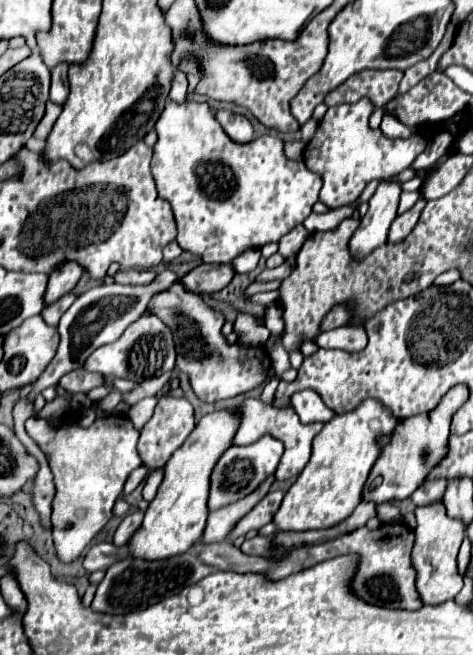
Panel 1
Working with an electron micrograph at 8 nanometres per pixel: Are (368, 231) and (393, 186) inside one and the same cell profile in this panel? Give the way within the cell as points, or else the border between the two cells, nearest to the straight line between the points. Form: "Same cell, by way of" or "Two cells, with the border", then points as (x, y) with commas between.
Same cell, by way of (369, 230), (380, 208)

